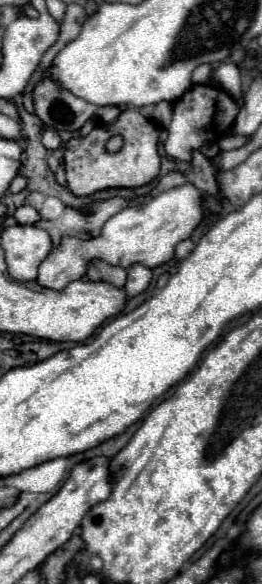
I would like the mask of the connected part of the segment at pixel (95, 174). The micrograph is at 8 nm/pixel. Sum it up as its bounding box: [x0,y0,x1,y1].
[64,109,160,195]

